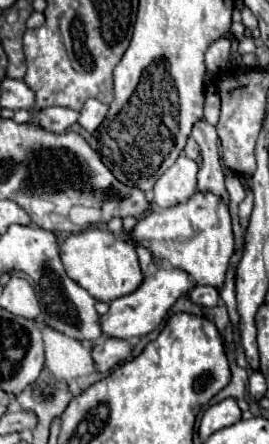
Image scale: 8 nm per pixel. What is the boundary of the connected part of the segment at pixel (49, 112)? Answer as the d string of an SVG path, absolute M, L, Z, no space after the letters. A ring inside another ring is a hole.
M47 107L35 115L37 123L53 133L67 131L73 123L77 123L77 111L65 107Z

